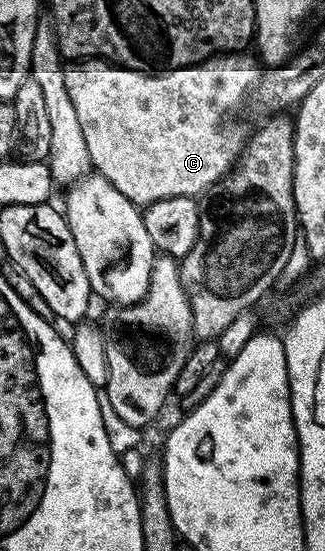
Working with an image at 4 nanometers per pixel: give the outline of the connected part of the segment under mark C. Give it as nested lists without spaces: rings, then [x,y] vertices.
[[[220,53],[204,63],[158,73],[134,71],[101,59],[85,59],[64,66],[65,90],[81,120],[92,168],[136,205],[156,203],[165,197],[202,196],[239,162],[249,138],[242,125],[231,119],[238,113],[243,98],[252,94],[261,74],[256,56],[247,54]]]

